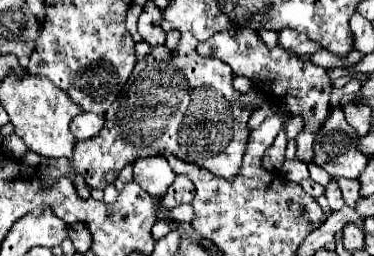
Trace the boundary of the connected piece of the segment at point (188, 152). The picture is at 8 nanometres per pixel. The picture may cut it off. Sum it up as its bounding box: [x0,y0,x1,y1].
[38,33,264,189]

